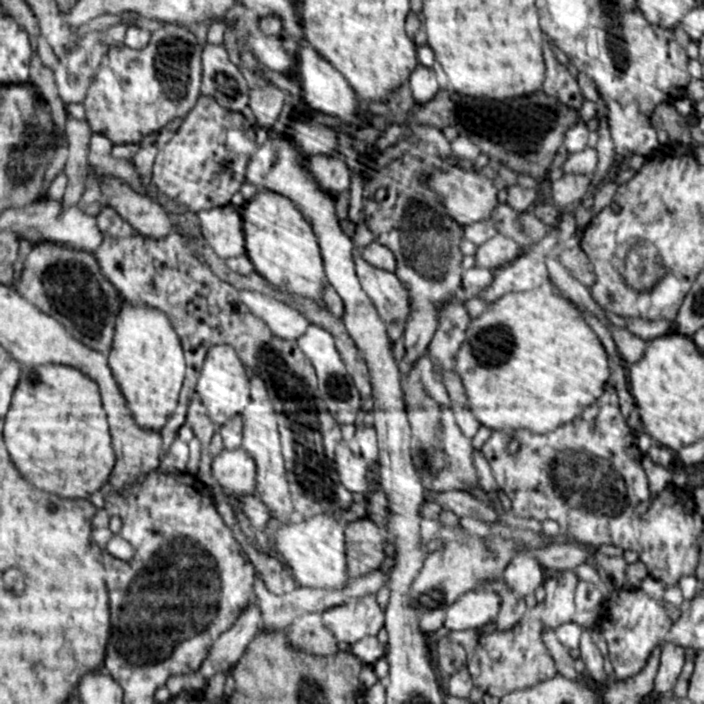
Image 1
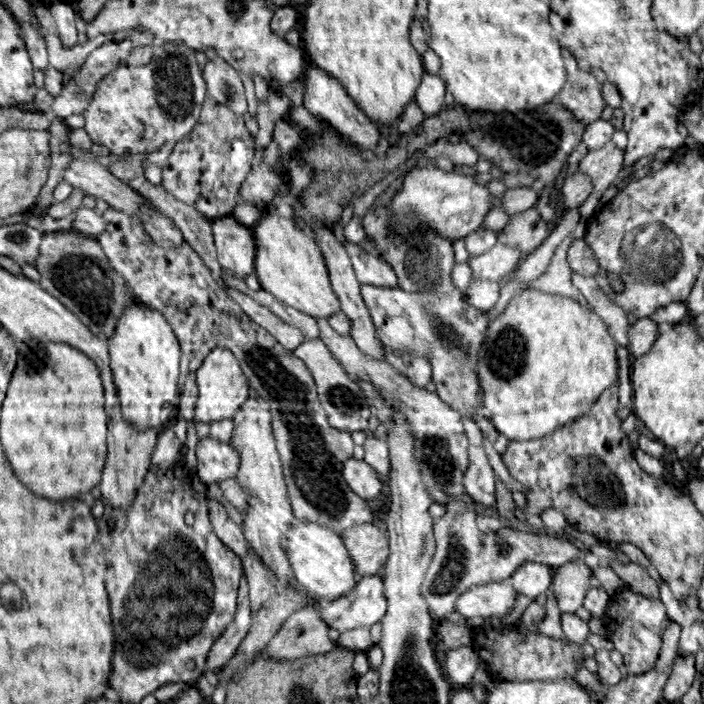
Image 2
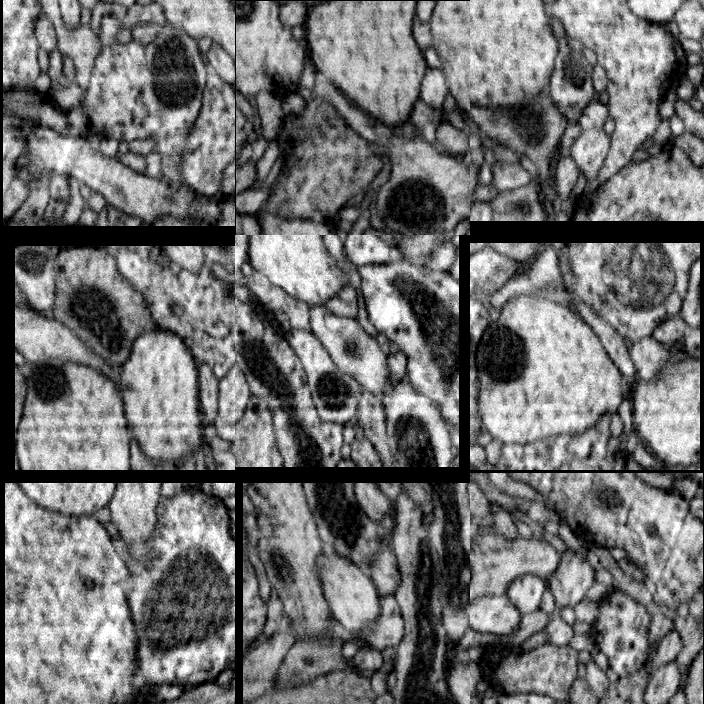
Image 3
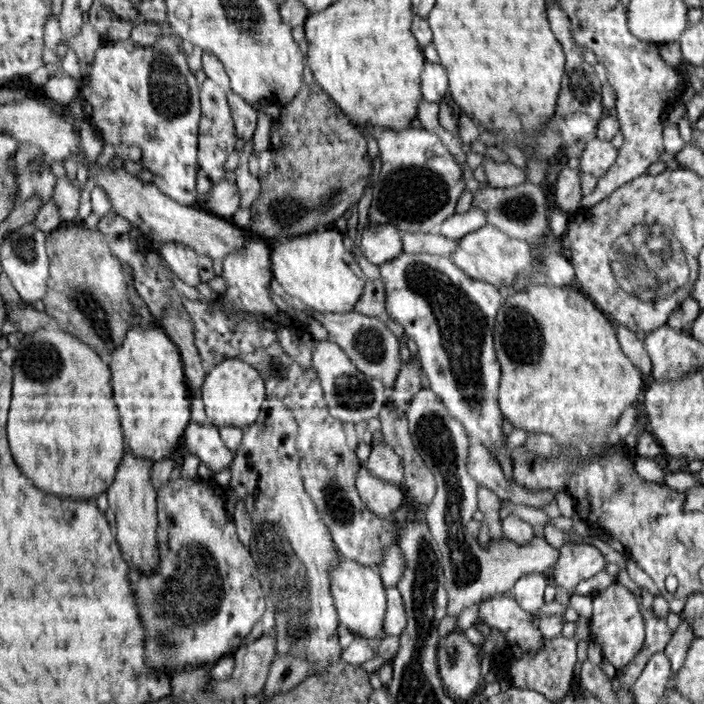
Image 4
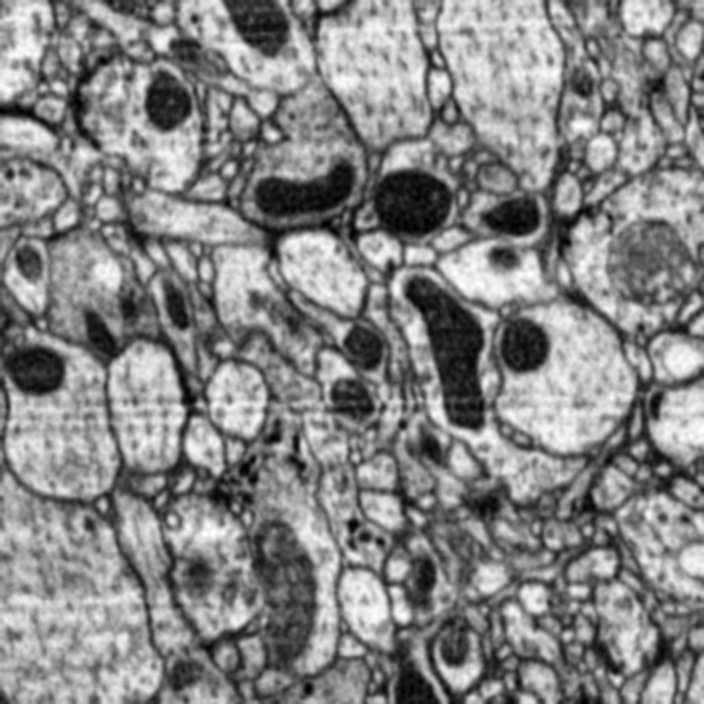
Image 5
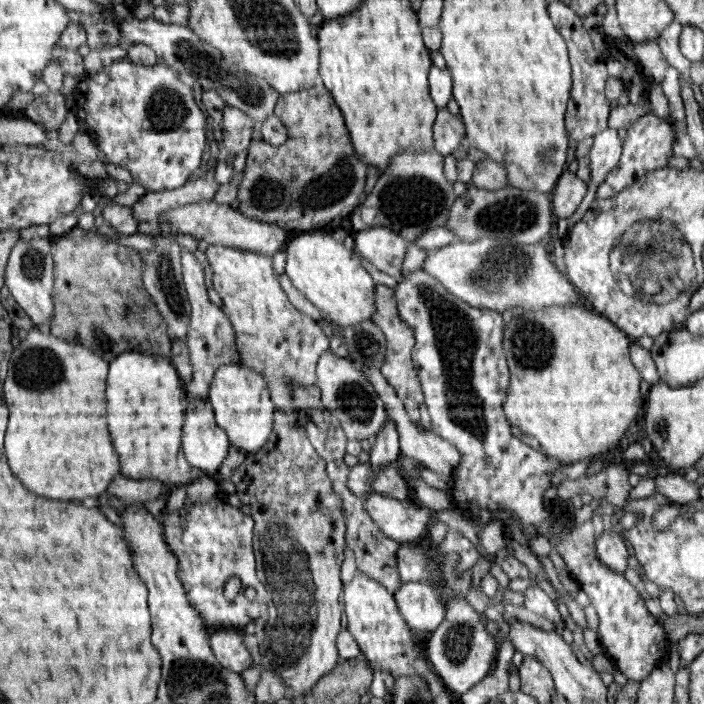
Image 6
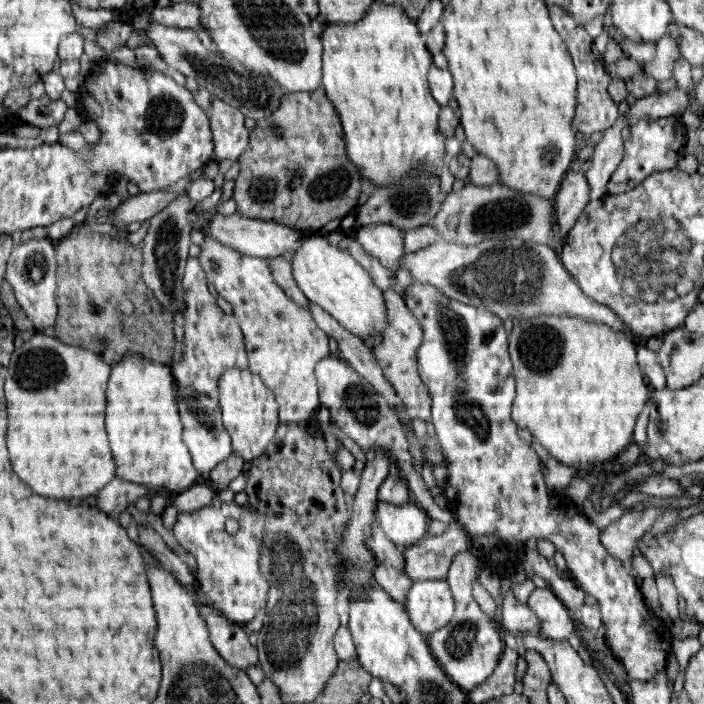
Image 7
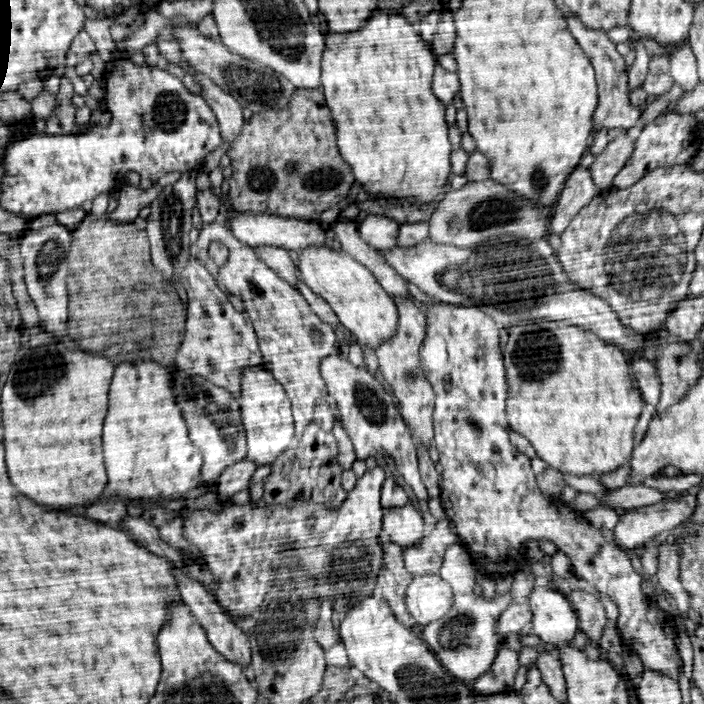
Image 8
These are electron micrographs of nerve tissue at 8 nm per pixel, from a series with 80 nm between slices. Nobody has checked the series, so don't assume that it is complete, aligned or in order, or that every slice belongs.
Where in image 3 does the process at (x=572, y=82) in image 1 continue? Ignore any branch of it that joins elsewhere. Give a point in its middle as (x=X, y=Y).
(x=572, y=89)

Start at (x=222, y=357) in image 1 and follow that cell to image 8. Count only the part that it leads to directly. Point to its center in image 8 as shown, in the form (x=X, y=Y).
(x=268, y=409)

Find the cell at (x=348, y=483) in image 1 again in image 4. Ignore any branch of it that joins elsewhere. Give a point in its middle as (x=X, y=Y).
(x=382, y=499)

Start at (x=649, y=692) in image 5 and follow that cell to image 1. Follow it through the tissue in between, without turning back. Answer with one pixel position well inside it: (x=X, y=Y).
(x=673, y=657)

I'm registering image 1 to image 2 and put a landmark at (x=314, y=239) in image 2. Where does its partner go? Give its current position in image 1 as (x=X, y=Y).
(x=313, y=219)

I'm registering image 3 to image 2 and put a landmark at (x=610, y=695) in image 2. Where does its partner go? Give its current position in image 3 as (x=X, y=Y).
(x=598, y=699)

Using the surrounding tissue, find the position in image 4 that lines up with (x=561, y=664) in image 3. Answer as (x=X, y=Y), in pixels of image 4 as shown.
(x=557, y=657)

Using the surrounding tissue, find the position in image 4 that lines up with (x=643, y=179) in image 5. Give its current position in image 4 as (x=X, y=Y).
(x=646, y=181)

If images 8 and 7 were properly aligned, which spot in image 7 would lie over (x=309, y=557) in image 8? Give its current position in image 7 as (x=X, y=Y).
(x=311, y=560)

